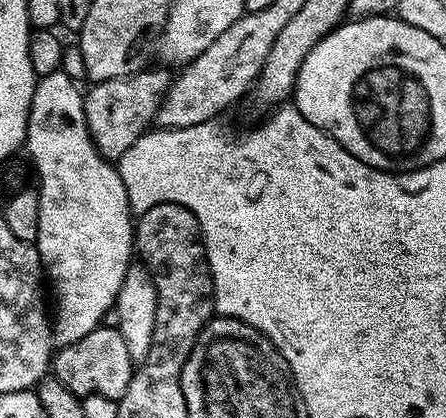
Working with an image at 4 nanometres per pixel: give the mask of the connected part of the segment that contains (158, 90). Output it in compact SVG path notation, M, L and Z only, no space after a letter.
M145 68L129 78L115 78L89 85L84 94L86 124L100 154L109 160L119 160L143 134L147 134L156 121L156 113L172 86L173 75L164 70Z

